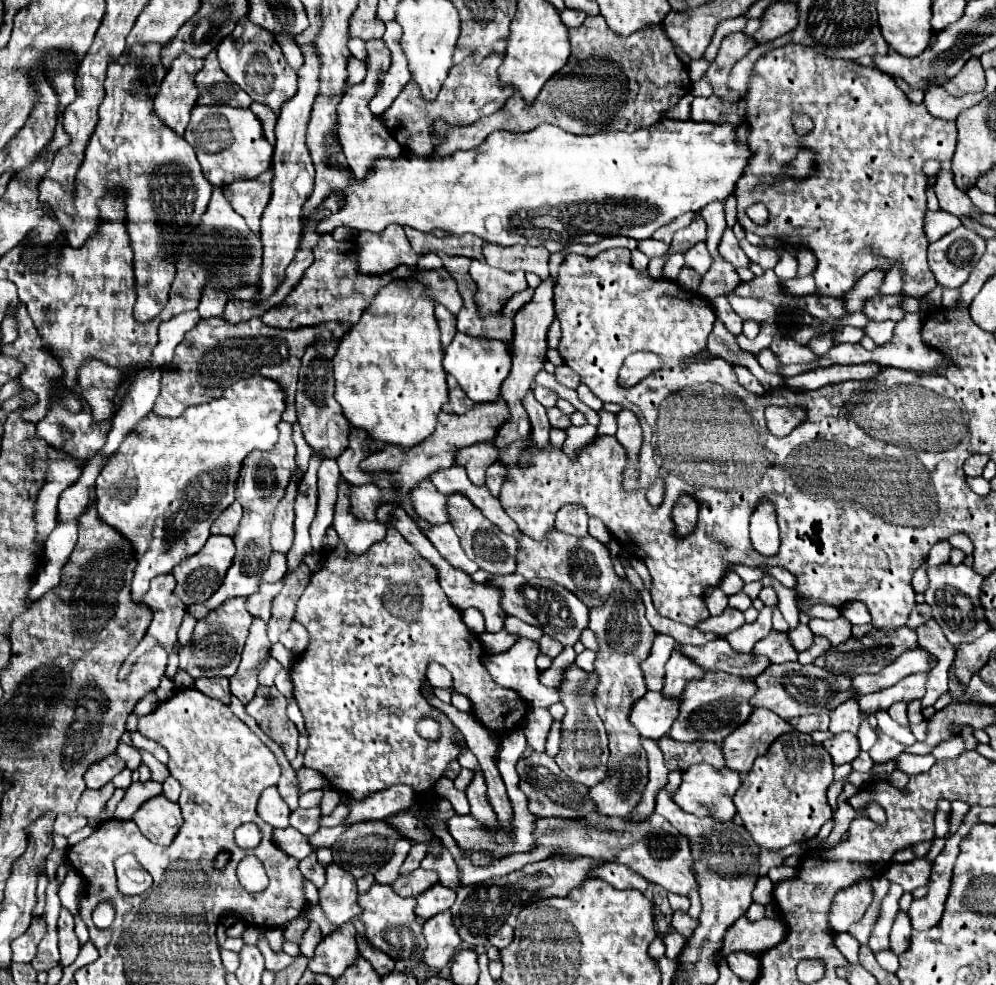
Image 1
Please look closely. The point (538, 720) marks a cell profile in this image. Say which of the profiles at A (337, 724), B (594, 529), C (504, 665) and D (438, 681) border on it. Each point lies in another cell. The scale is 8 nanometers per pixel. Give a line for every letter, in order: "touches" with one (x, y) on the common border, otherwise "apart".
A: touches (524, 716)
B: apart
C: touches (538, 706)
D: apart

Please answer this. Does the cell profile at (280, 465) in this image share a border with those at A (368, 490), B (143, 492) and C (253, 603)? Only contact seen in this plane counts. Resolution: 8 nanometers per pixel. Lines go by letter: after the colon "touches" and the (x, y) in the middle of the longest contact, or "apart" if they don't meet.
A: apart
B: touches (249, 453)
C: touches (255, 591)

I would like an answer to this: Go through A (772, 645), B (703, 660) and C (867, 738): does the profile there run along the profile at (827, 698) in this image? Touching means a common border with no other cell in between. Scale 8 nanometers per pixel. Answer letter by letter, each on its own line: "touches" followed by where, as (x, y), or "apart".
A: touches (783, 662)
B: touches (761, 671)
C: apart

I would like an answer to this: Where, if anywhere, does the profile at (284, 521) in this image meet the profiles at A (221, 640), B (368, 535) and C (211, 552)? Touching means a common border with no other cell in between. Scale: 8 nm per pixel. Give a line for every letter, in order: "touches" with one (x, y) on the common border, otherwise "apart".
A: apart
B: apart
C: apart

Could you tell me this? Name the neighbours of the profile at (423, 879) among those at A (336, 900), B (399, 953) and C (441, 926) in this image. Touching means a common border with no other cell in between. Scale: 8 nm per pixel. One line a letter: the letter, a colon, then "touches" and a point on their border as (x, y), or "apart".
A: apart
B: touches (401, 895)
C: apart

